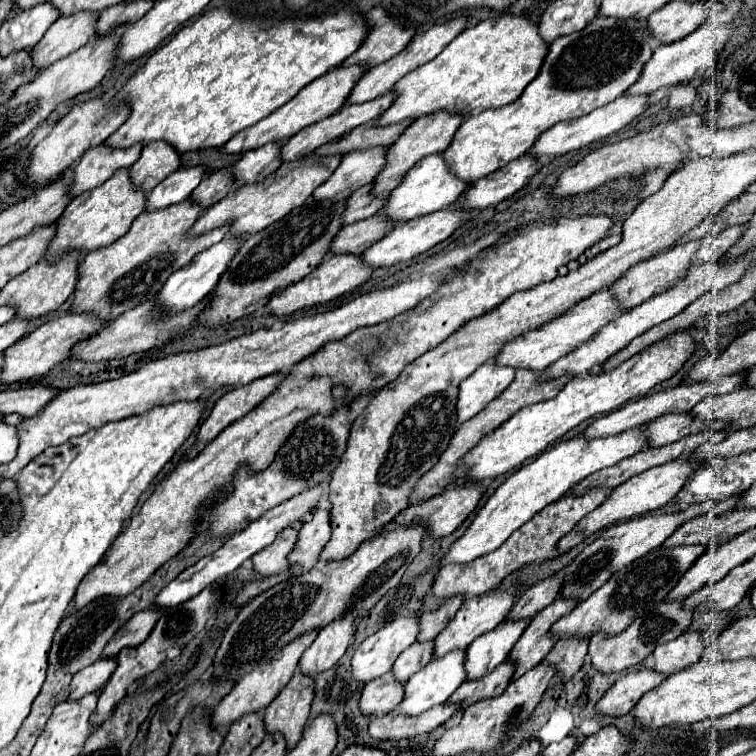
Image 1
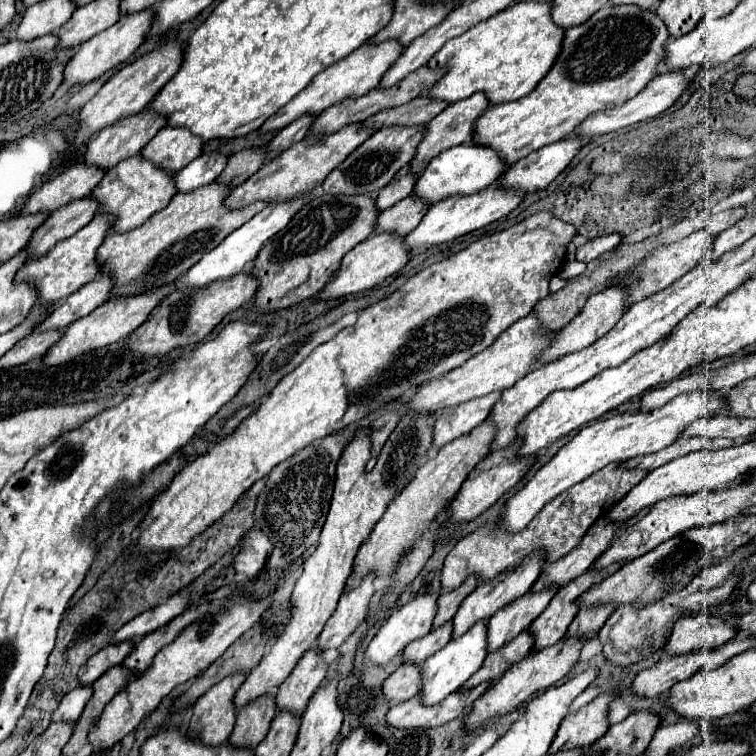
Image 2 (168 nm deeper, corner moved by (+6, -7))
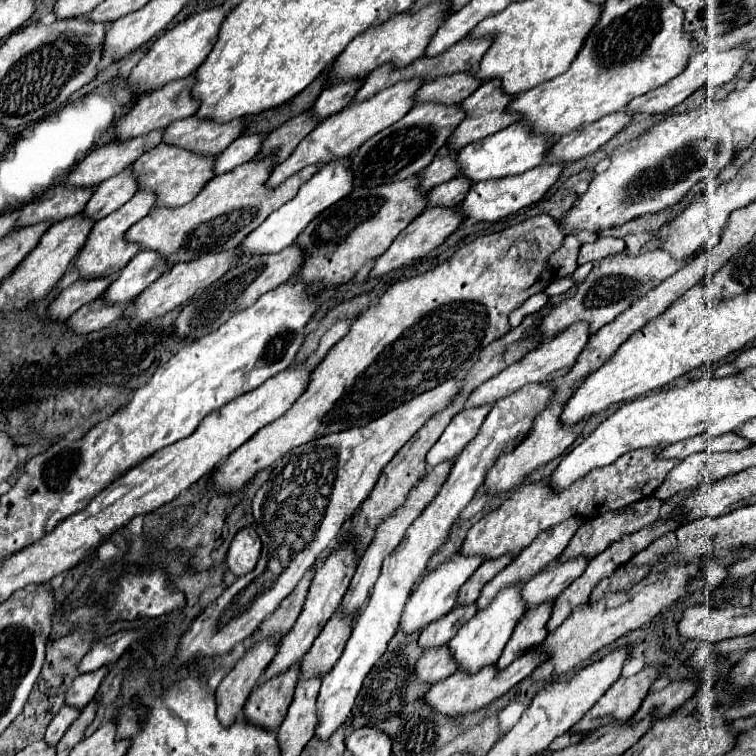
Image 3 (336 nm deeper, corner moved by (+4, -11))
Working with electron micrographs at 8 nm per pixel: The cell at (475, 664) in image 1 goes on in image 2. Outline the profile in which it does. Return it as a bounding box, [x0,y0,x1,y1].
[487,587,553,653]

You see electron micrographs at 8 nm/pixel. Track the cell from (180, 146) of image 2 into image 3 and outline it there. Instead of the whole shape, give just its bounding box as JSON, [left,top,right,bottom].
[163,115,247,155]

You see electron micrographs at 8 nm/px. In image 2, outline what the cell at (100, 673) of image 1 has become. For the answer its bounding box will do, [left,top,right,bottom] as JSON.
[53,687,93,721]

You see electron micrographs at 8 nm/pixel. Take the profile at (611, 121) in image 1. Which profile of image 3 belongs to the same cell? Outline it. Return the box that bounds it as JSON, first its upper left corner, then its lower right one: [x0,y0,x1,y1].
[627,47,749,115]

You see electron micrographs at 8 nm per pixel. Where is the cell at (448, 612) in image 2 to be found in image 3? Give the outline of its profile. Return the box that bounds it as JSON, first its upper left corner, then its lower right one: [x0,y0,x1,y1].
[457,555,513,605]

